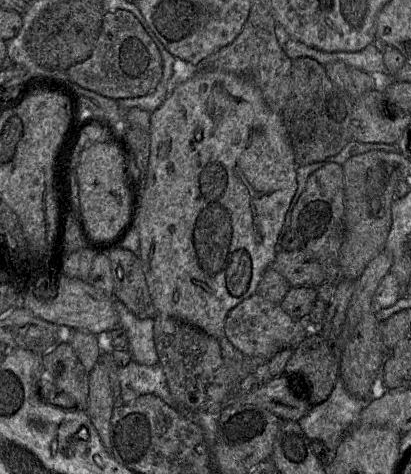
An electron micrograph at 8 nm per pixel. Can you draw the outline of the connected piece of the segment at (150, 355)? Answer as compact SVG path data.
M119 300L113 301L113 308L118 315L119 326L123 328L128 337L128 351L132 360L141 365L151 366L159 363L153 338L153 318L139 319Z

